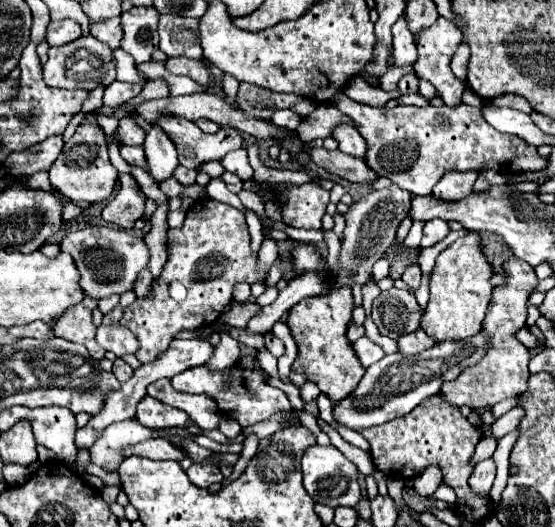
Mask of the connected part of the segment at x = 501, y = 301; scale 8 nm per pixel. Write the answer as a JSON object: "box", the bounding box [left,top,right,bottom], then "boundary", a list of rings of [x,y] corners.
{"box":[440,258,538,410],"boundary":[[[518,258],[506,262],[504,268],[506,268],[506,286],[498,286],[494,290],[492,304],[484,318],[484,330],[482,330],[492,338],[490,340],[492,348],[488,350],[486,358],[480,364],[466,368],[456,380],[442,384],[440,394],[454,406],[470,406],[472,410],[486,410],[504,398],[520,396],[522,392],[528,390],[530,350],[524,344],[516,342],[514,334],[516,330],[526,326],[526,300],[532,288],[538,284],[538,278],[534,274],[534,268]]]}

